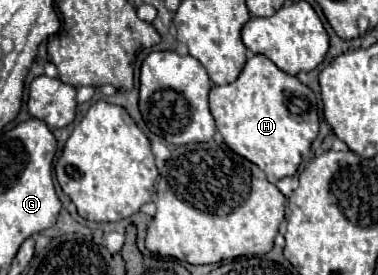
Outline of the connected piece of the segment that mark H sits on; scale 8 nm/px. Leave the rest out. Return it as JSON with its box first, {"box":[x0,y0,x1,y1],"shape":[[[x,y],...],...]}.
{"box":[209,54,319,178],"shape":[[[261,54],[247,60],[235,82],[215,86],[209,92],[209,108],[225,144],[273,178],[293,176],[319,134],[317,98],[313,90],[295,76],[279,70]]]}

